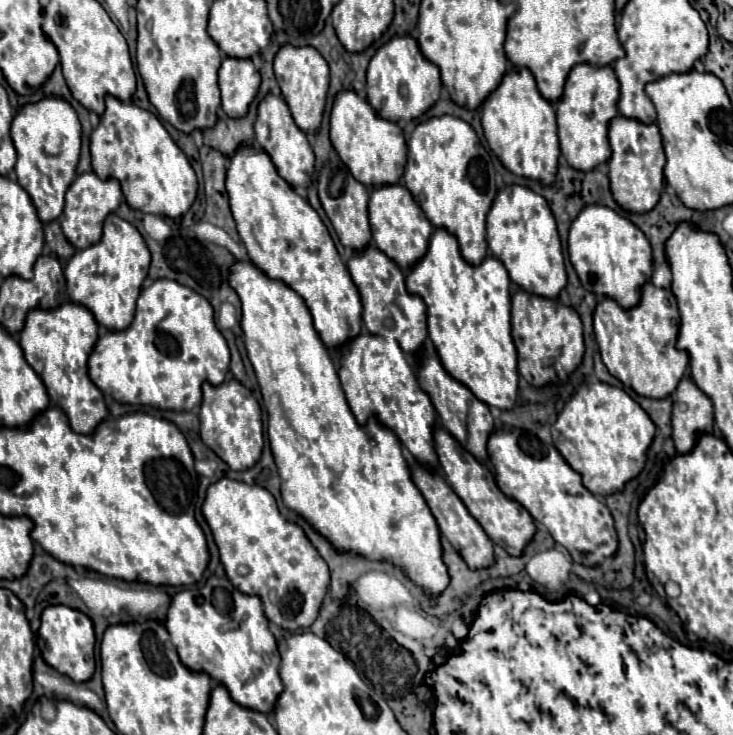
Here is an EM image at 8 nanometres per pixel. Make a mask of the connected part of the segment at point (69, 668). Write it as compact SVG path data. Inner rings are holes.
M49 606L41 614L41 628L37 632L37 646L49 666L53 666L57 672L73 678L75 682L85 682L91 678L95 670L95 632L91 620L73 608L67 606Z

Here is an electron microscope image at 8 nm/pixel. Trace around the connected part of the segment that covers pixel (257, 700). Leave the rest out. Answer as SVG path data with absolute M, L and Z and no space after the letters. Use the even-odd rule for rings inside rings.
M213 574L203 588L177 592L171 598L165 626L187 668L207 672L219 680L241 706L271 712L279 690L283 690L279 677L280 655L257 596L245 596L225 576Z

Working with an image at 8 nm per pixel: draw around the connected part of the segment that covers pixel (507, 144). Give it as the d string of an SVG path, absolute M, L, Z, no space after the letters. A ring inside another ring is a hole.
M511 68L499 86L481 104L481 124L489 148L507 170L527 178L551 182L555 178L557 158L561 154L557 140L555 108L537 90L535 78L527 68Z

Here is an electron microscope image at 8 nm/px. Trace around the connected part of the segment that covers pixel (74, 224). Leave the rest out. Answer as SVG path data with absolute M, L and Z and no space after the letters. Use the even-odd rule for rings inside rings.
M87 172L87 174L81 174L73 180L73 184L69 186L67 194L65 194L65 210L59 218L61 222L61 228L63 228L63 234L65 238L77 248L87 248L95 242L99 242L101 238L101 232L103 232L103 222L107 218L107 214L115 212L121 204L121 186L115 178L107 178L107 180L101 180L95 172Z

